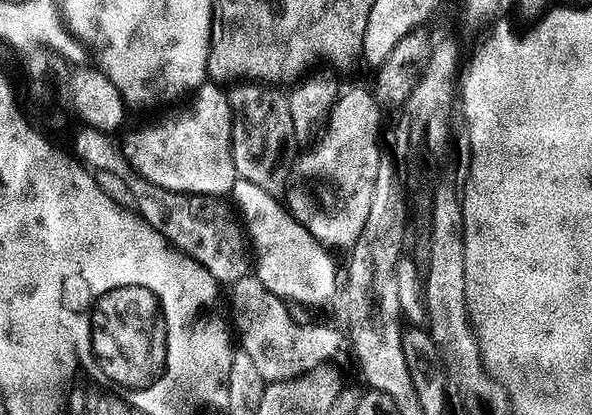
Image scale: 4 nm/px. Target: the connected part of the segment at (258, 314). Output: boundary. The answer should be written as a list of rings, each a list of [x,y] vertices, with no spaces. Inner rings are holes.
[[[247,276],[236,280],[229,290],[228,310],[232,315],[233,329],[242,333],[241,353],[252,356],[260,376],[267,384],[299,378],[301,374],[329,363],[333,354],[341,352],[342,342],[344,346],[343,331],[341,334],[334,326],[301,326],[290,315],[291,307],[283,299],[268,292],[258,277]]]

